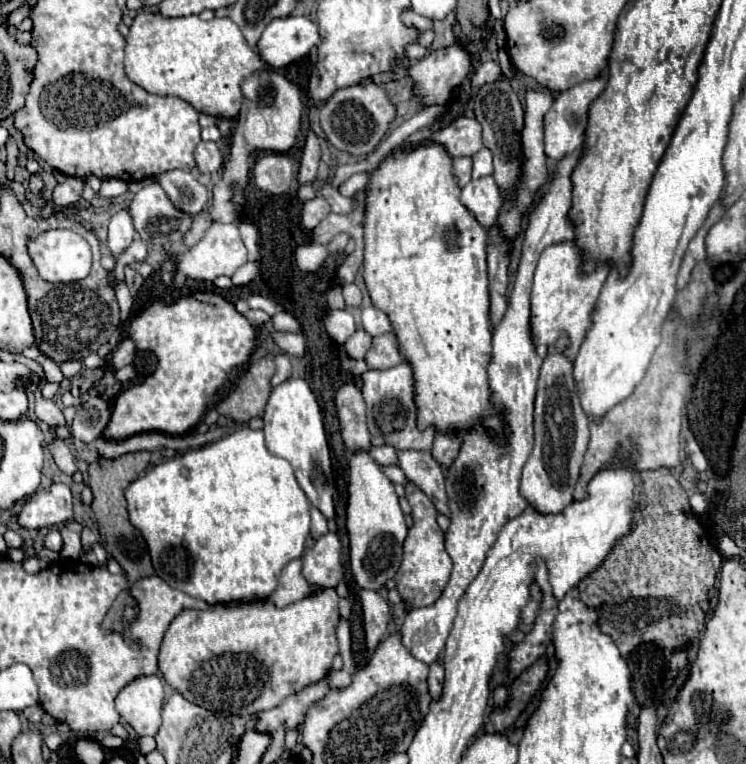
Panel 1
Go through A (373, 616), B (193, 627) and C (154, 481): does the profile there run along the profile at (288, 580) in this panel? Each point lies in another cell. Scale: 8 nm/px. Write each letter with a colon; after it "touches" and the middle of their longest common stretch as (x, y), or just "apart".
A: apart
B: touches (287, 605)
C: touches (280, 574)

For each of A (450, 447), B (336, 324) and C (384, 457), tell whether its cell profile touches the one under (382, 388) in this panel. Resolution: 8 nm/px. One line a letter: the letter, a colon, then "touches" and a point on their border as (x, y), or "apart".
A: touches (432, 442)
B: apart
C: touches (390, 446)

